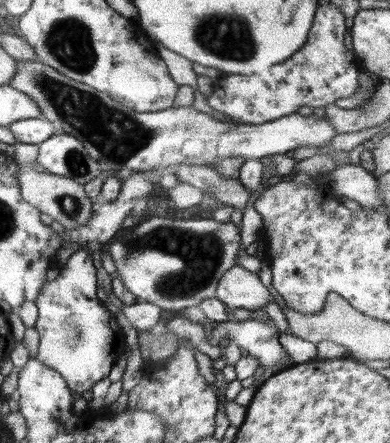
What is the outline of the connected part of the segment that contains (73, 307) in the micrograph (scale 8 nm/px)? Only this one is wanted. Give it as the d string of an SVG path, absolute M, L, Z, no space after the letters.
M88 248L79 249L68 258L58 277L54 281L47 281L35 300L39 315L34 328L40 338L35 358L61 374L68 385L68 390L75 397L90 391L100 380L106 378L114 363L128 350L124 331L116 322L115 315L98 299L96 281L96 267L91 252Z

